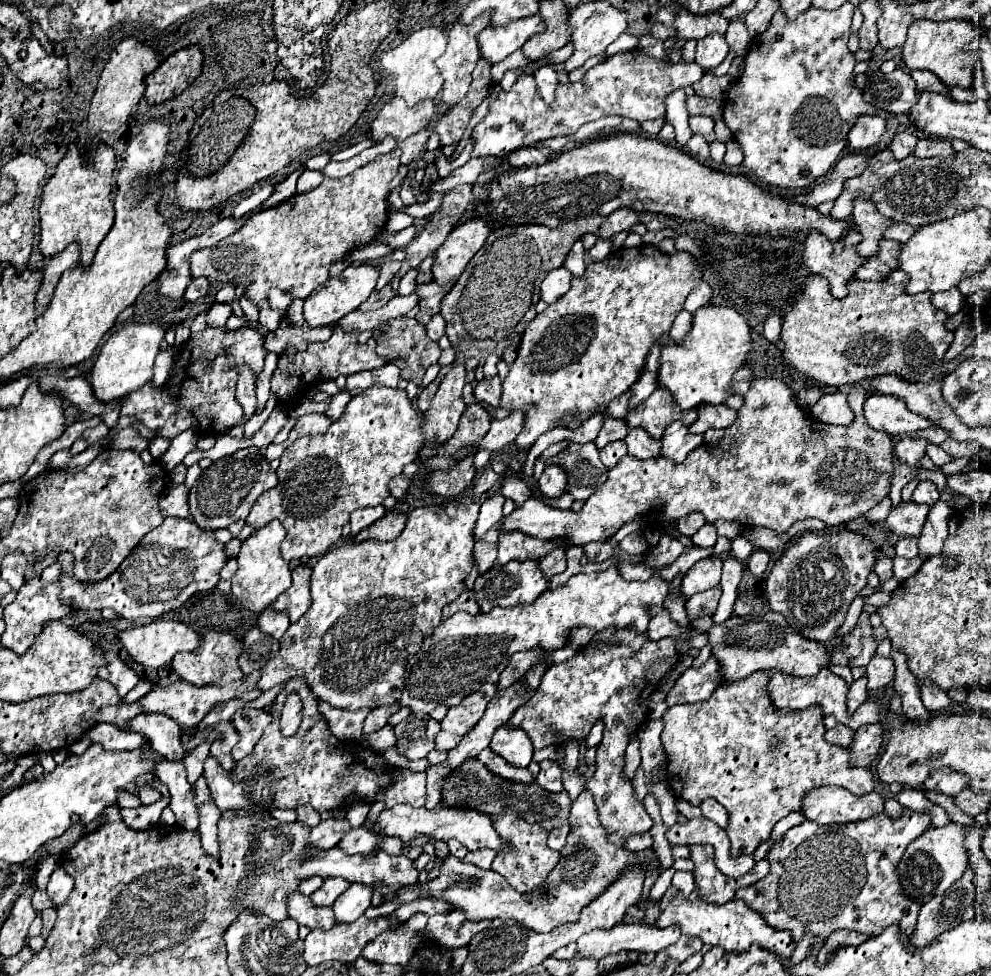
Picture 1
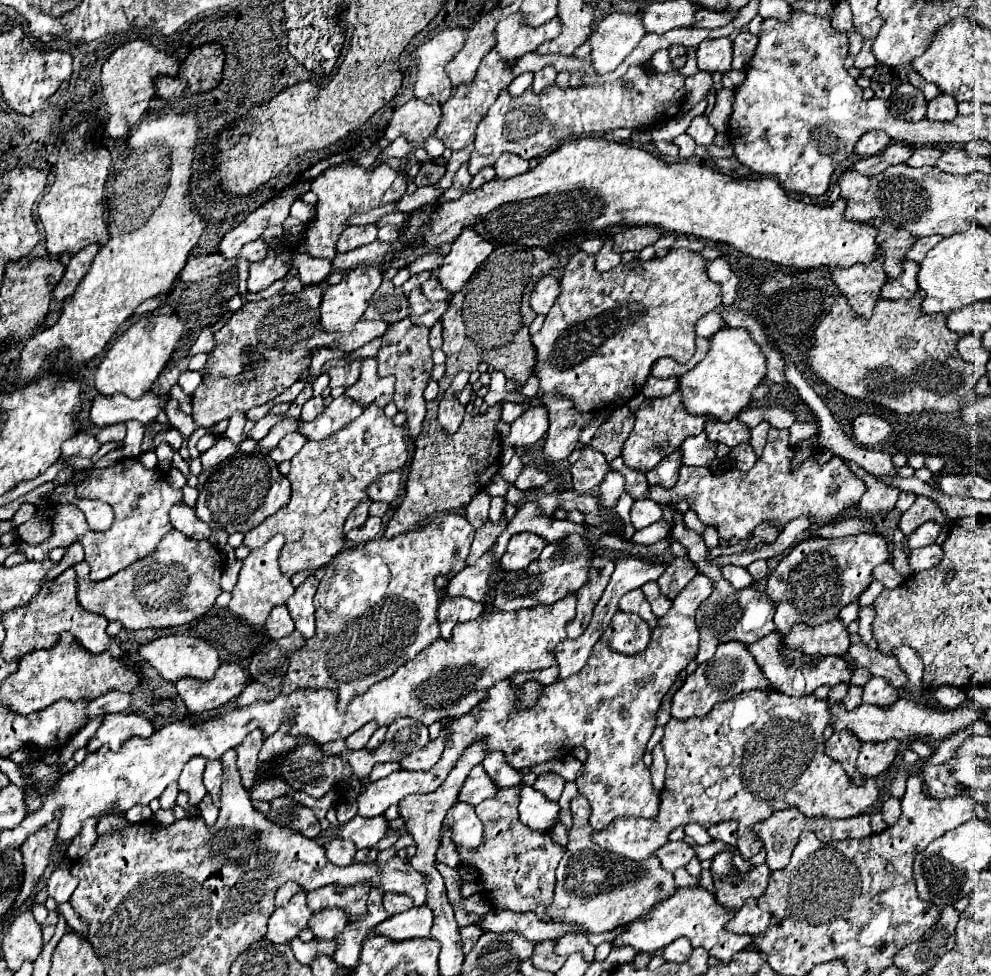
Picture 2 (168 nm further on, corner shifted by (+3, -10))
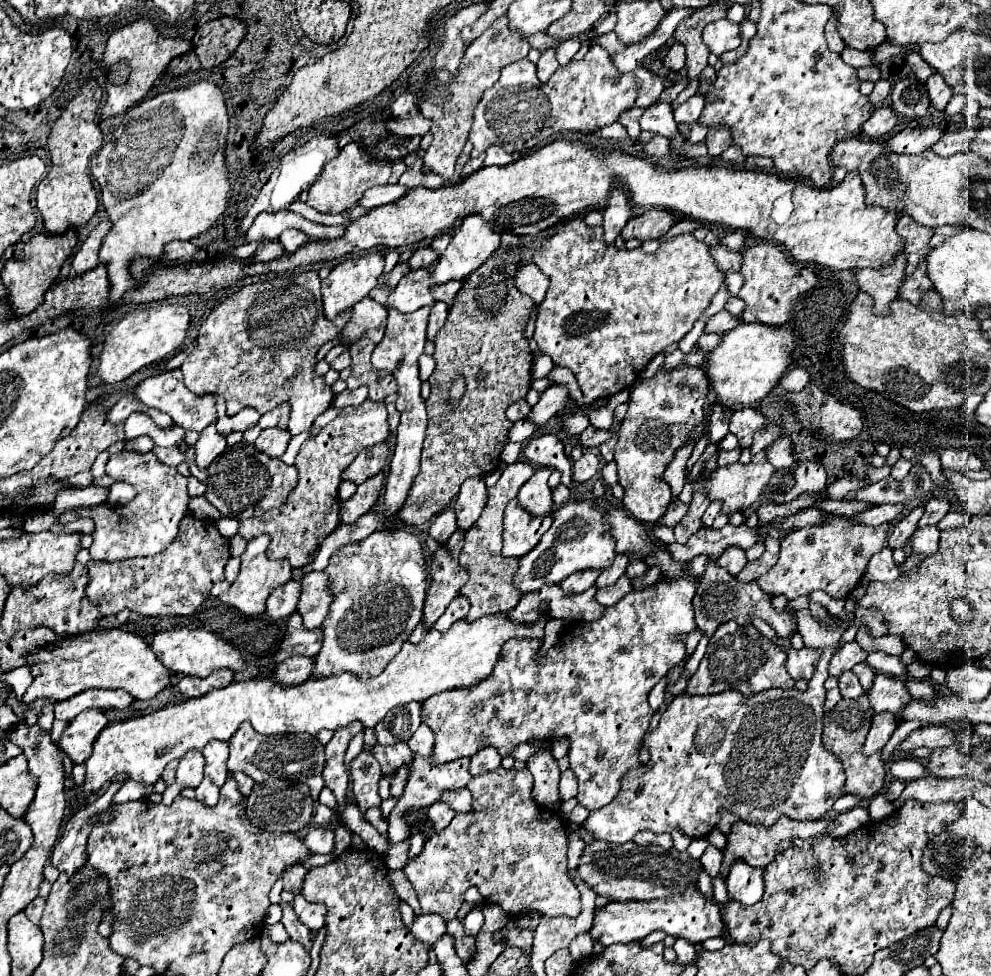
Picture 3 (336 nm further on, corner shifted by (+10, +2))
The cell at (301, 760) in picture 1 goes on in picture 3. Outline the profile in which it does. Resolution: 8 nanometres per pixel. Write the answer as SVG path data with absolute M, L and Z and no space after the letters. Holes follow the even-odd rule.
M209 741L203 749L205 755L205 775L213 779L215 785L223 785L227 777L227 757L229 757L229 747L225 741Z

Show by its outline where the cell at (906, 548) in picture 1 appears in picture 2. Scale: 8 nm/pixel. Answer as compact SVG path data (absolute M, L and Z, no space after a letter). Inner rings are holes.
M928 545L928 547L920 547L920 549L912 549L908 555L910 567L914 571L924 571L930 569L934 565L938 565L942 559L942 547L940 545Z

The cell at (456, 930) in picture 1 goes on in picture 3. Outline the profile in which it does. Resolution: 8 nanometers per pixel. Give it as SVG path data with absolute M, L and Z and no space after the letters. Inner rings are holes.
M479 907L471 909L471 913L467 913L467 917L463 919L463 925L465 925L465 933L475 937L479 933L481 925L483 925L483 913L481 913L481 909Z

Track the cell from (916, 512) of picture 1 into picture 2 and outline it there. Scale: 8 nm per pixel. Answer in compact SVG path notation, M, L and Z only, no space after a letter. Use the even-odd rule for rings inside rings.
M928 521L928 523L922 523L912 535L906 537L906 547L908 549L918 549L918 547L926 547L926 545L932 545L940 533L940 525L936 521Z

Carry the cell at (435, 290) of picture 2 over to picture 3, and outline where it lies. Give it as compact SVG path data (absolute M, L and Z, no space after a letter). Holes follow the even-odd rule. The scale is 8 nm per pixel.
M449 281L449 283L443 283L443 285L435 285L431 289L431 295L435 297L435 301L443 301L447 305L453 305L455 295L461 287L463 287L463 281Z

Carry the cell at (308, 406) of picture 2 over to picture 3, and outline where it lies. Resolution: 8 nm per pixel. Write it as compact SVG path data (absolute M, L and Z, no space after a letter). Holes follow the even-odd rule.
M303 271L247 285L227 297L201 325L197 345L181 365L185 387L197 395L223 395L229 417L237 415L243 407L253 407L263 415L281 403L289 403L289 433L299 435L311 429L315 417L321 415L329 407L329 399L333 399L331 387L325 385L321 375L315 375L315 355L327 341L333 341L349 321L349 313L329 321L319 307L313 321L315 303L309 301L309 289L319 287L319 281L317 271ZM291 293L307 293L307 299L301 299L297 307L293 303L293 311Z

